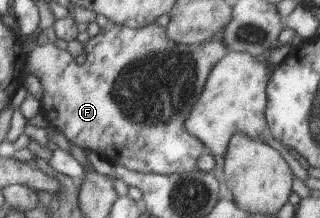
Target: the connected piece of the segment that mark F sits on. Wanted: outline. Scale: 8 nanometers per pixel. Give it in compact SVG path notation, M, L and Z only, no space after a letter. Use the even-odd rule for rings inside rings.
M157 23L139 29L112 25L90 37L85 46L84 64L78 64L67 50L61 50L52 42L36 45L27 54L27 63L30 74L35 74L42 83L40 114L70 143L83 149L90 148L108 162L122 164L130 171L158 175L200 171L198 156L204 152L204 144L186 132L184 120L200 100L210 71L229 50L220 37L205 43L184 45L170 40L165 32L166 28Z

